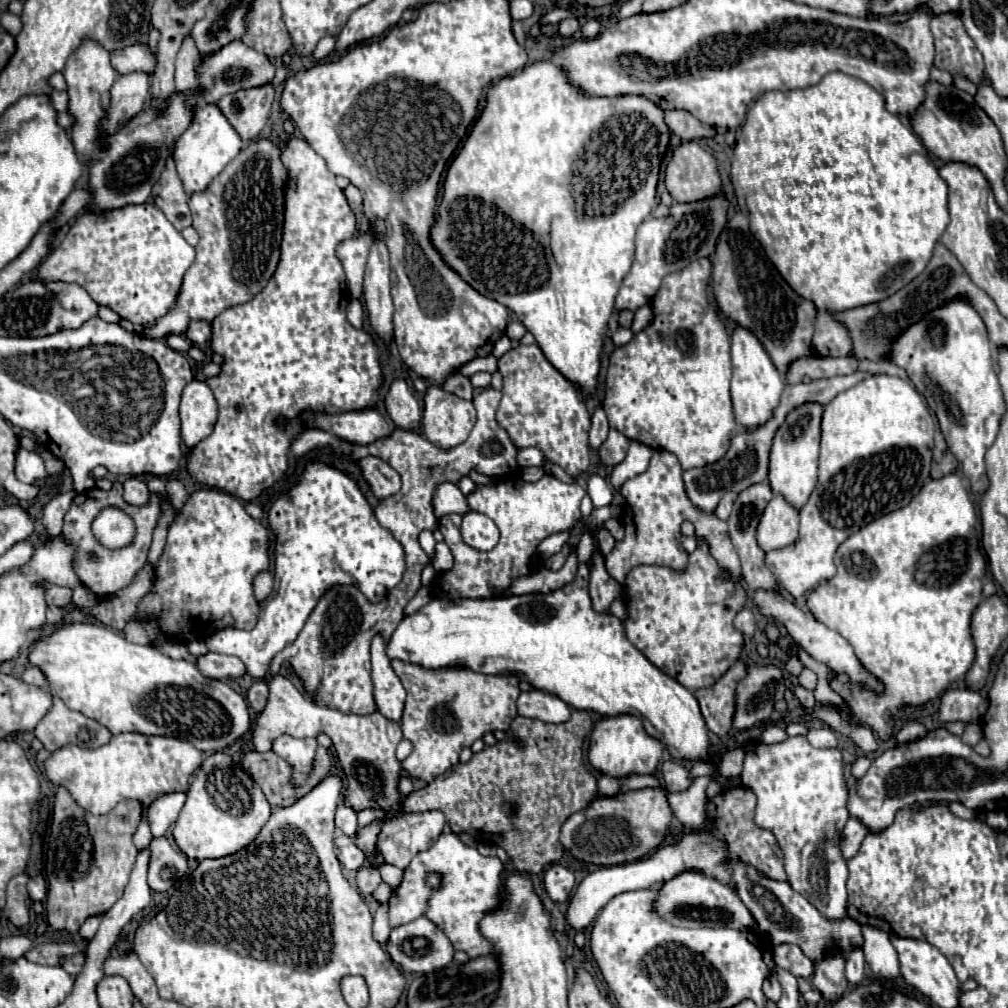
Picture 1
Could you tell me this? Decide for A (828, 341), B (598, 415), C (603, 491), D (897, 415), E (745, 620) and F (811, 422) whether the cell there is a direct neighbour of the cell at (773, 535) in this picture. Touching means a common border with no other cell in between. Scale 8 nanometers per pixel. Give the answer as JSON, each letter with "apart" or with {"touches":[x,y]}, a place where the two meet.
{"A":"apart","B":"apart","C":"apart","D":{"touches":[796,537]},"E":"apart","F":{"touches":[787,500]}}

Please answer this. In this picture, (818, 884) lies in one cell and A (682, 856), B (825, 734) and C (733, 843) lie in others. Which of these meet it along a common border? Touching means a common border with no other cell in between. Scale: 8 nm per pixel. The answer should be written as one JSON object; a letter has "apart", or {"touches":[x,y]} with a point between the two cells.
{"A":{"touches":[813,904]},"B":{"touches":[818,748]},"C":{"touches":[766,830]}}

